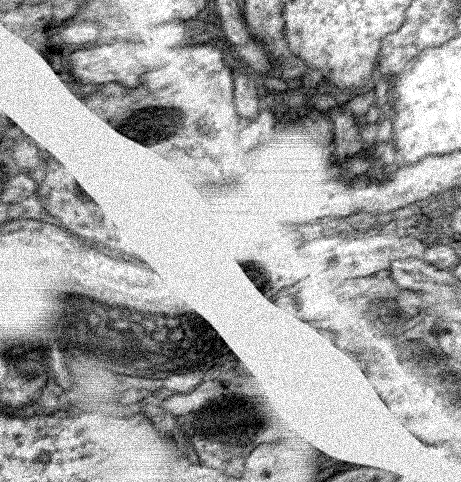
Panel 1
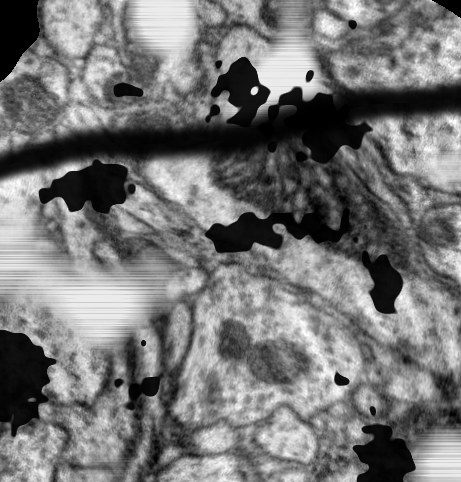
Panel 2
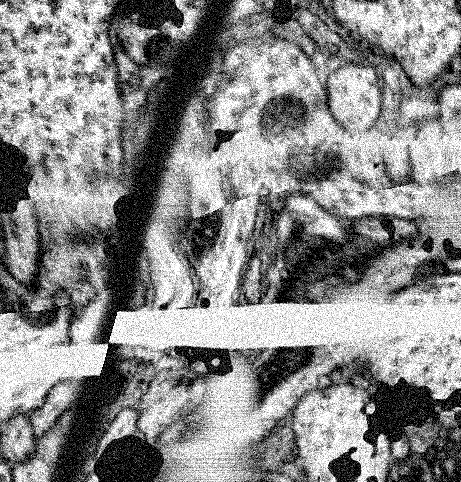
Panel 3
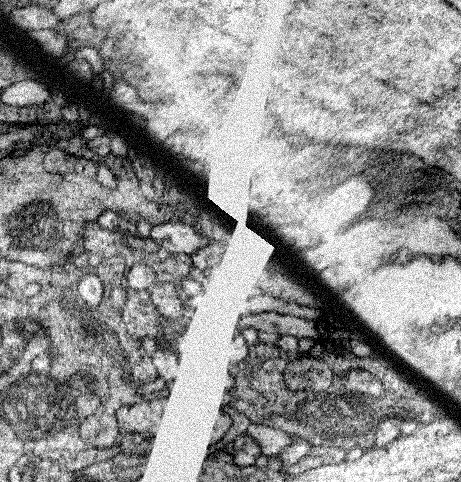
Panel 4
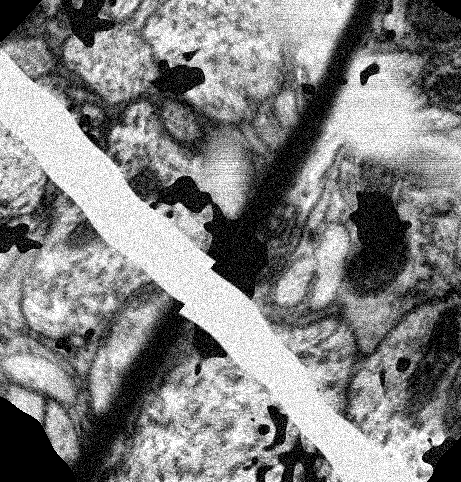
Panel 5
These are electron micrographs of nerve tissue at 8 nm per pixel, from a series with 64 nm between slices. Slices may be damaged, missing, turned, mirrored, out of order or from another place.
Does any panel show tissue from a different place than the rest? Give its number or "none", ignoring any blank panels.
4

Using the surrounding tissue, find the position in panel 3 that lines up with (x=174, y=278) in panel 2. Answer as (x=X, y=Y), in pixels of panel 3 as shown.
(x=316, y=233)

